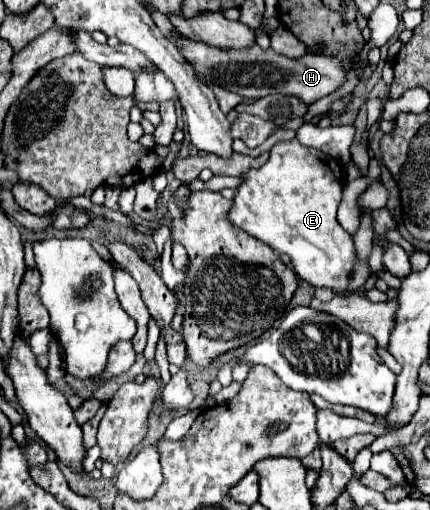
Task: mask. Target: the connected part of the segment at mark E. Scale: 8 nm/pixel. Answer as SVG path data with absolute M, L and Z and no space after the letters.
M297 140L281 142L271 150L271 156L265 166L257 170L249 170L245 182L235 190L231 222L251 236L269 244L275 252L287 254L295 266L295 272L301 280L311 284L313 288L329 288L335 294L345 294L347 284L357 262L357 252L353 244L353 236L345 232L337 222L337 206L341 202L343 182L341 182L341 166L337 160L315 148L305 148Z

